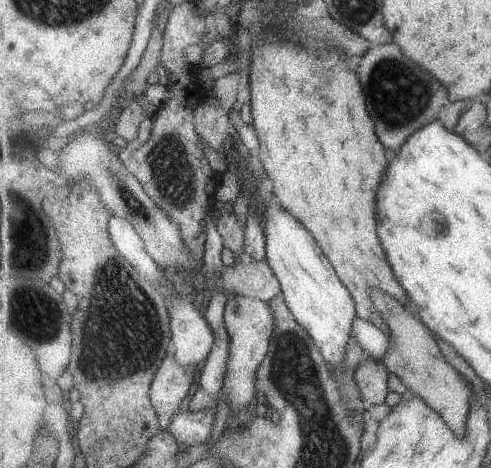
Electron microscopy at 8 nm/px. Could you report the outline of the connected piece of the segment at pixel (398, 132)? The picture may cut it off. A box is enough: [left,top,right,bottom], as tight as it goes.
[358,45,475,153]

